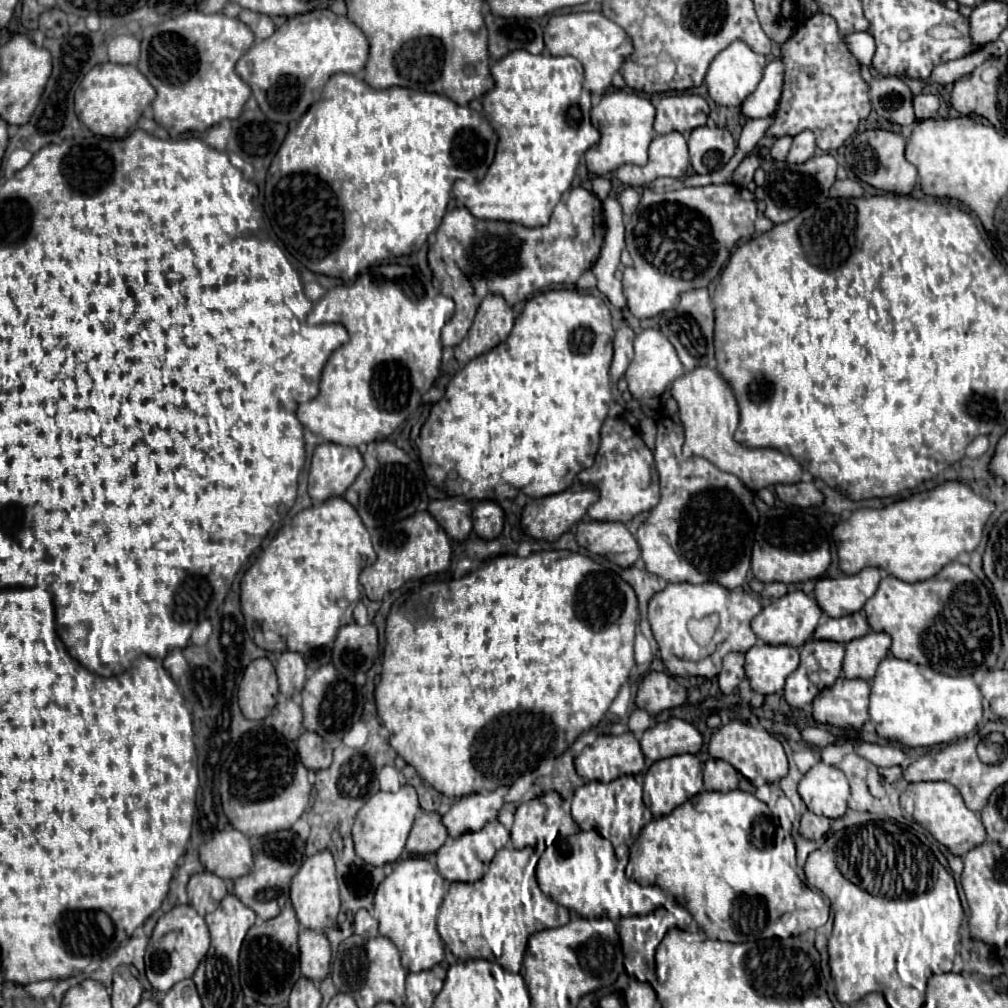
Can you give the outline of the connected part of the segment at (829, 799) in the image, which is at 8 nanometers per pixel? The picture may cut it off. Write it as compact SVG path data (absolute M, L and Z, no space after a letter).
M819 761L803 775L799 795L811 813L837 819L847 811L851 791L843 771Z

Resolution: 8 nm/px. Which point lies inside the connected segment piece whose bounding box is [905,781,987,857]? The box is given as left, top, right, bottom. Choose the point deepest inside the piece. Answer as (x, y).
(937, 805)

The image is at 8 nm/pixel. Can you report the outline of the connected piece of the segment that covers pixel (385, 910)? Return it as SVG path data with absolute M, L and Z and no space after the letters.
M409 857L395 863L393 873L377 887L375 915L379 921L379 933L397 945L401 963L409 971L425 971L443 961L443 941L437 933L437 915L443 895L445 879L425 857Z

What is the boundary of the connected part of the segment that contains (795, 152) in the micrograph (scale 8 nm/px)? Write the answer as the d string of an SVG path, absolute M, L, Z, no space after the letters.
M805 129L793 137L793 145L785 163L801 163L813 155L815 155L815 135L809 129Z

